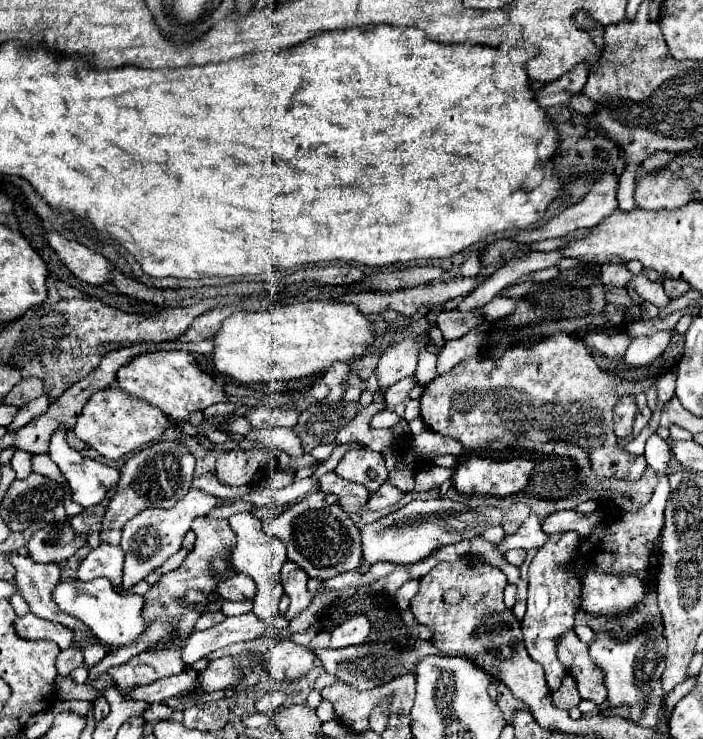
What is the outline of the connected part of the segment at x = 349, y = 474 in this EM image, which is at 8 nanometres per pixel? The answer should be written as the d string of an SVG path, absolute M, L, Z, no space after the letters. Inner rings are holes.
M370 448L346 452L334 472L350 482L358 482L366 486L370 492L376 492L388 476L384 456Z

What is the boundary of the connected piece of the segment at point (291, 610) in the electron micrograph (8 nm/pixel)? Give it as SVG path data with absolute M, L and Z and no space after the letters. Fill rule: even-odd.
M286 560L286 564L282 566L282 572L280 572L280 582L284 586L284 594L290 598L290 606L288 606L286 616L294 618L312 602L308 588L306 588L308 576L294 562Z

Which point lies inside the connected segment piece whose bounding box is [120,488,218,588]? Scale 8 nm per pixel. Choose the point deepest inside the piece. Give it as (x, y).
(150, 538)

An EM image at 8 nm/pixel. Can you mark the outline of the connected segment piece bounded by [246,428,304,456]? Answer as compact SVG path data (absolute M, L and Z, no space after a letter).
M252 428L246 434L246 438L254 440L254 442L258 442L258 438L260 438L260 440L264 440L264 444L272 442L272 444L276 444L280 450L284 450L290 456L302 456L304 454L298 436L290 428L266 428L266 430L264 428L262 430Z

